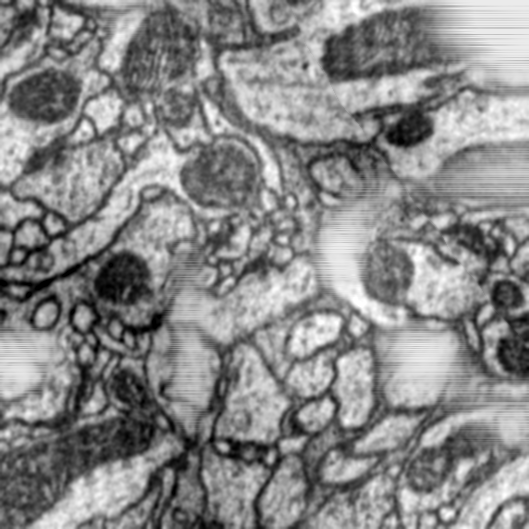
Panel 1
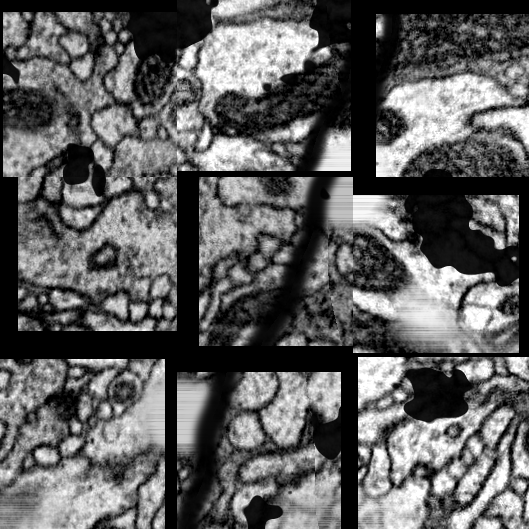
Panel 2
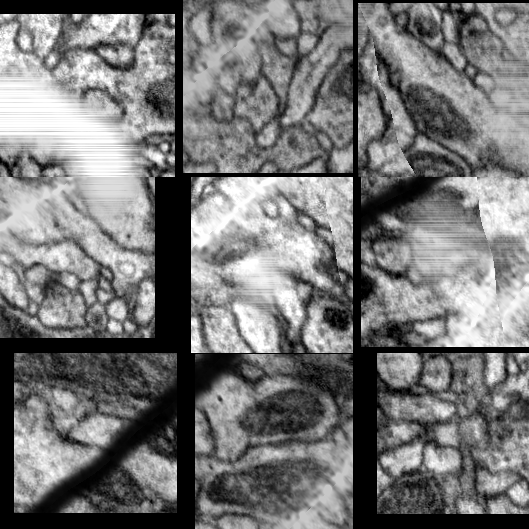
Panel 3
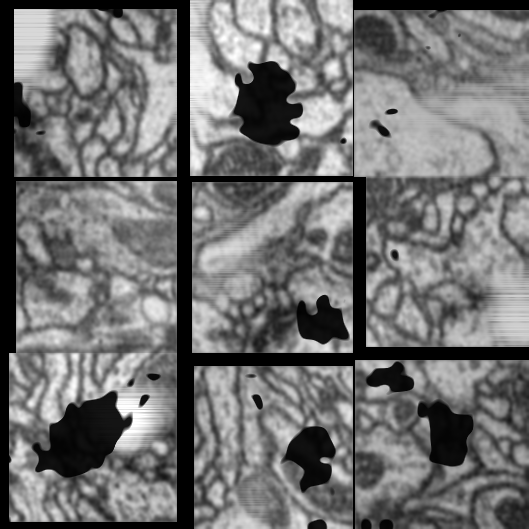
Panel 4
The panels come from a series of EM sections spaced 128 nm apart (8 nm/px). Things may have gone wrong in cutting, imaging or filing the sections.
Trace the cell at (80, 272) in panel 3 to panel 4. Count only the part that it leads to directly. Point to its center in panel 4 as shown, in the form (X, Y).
(481, 260)

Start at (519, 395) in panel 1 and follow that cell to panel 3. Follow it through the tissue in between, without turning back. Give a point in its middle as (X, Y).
(246, 527)

